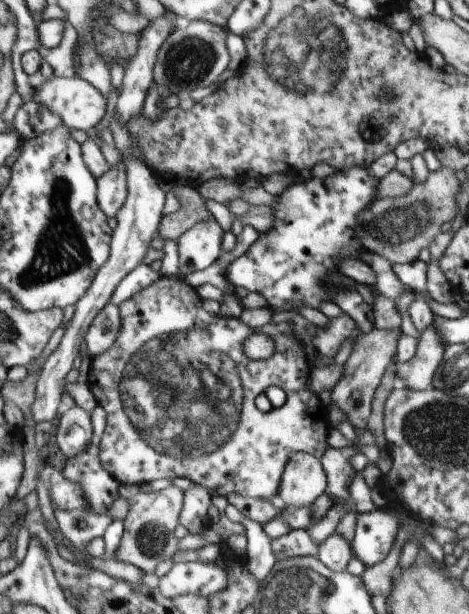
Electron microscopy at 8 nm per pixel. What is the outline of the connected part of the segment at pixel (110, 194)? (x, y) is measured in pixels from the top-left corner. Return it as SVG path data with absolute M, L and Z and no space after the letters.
M119 158L115 165L108 166L108 171L99 177L99 204L108 217L123 206L127 196L126 168Z

